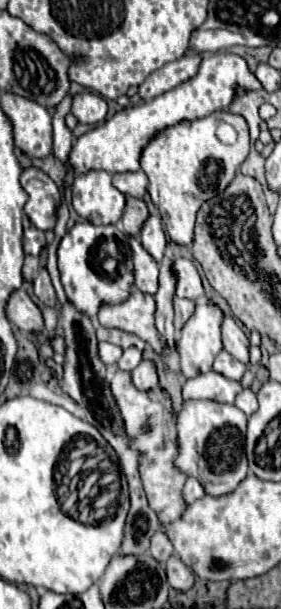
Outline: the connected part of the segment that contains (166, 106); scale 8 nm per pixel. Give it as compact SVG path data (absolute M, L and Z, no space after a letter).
M219 52L211 58L205 58L193 80L187 80L185 84L179 84L177 88L149 102L123 108L111 120L105 120L103 124L91 128L87 134L79 136L69 152L67 166L79 174L85 174L89 170L105 170L109 174L137 172L141 148L145 148L151 136L155 136L165 126L179 124L183 118L195 120L211 114L213 110L227 108L235 96L235 86L241 86L245 90L259 90L261 82L255 78L255 74L249 72L247 62L241 56Z

